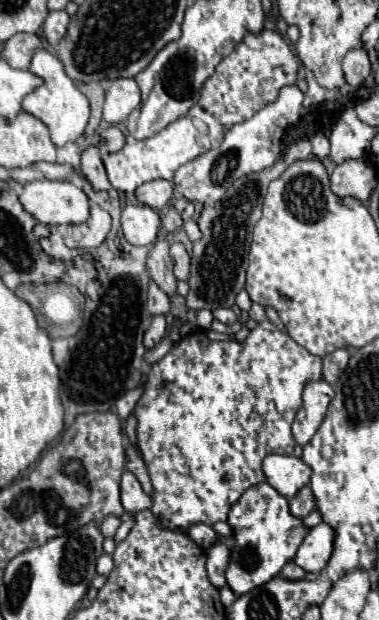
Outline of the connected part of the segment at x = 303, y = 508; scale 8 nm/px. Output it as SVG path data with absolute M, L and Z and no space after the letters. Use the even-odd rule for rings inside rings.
M310 485L300 489L300 493L296 493L294 499L290 499L290 511L292 511L292 515L296 515L300 519L306 517L314 509L316 509L316 499L314 499L314 493L312 493Z

